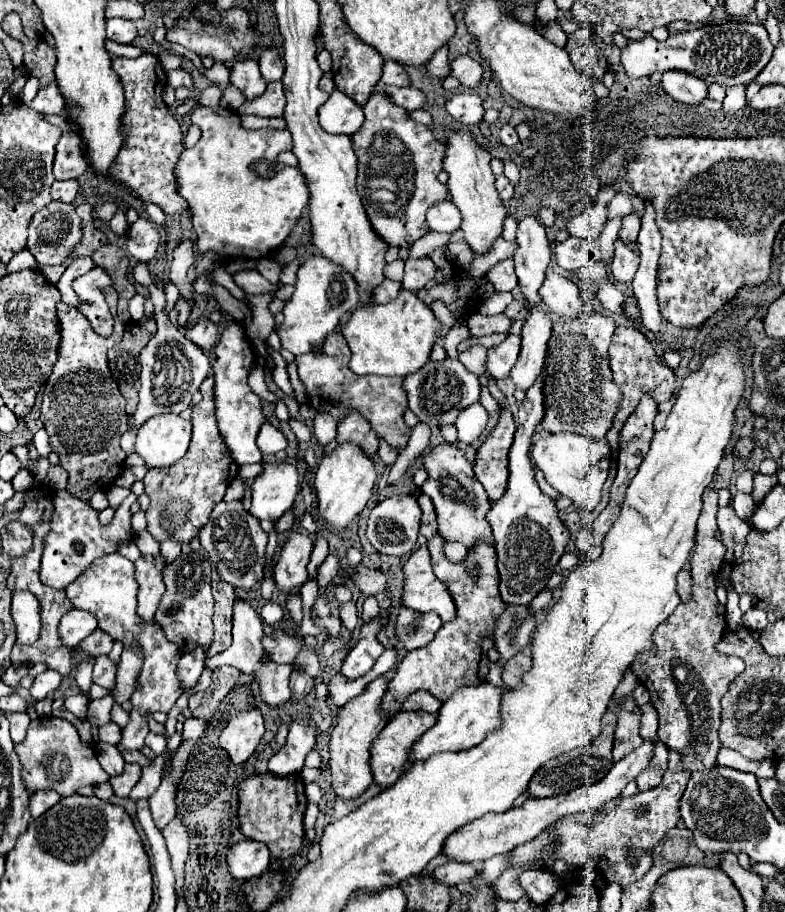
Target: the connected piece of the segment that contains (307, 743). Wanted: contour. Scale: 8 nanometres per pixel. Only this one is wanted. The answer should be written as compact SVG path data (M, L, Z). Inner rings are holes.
M291 720L287 744L269 760L269 772L275 776L299 774L305 756L313 750L313 746L315 746L315 728Z

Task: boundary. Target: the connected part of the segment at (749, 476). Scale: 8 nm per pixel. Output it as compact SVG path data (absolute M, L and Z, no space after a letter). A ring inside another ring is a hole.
M745 470L745 472L741 472L741 474L737 476L735 488L737 488L737 492L751 494L751 488L753 488L753 472L751 472L751 470Z

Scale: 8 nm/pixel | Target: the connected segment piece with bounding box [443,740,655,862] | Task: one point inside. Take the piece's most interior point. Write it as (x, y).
(493, 834)

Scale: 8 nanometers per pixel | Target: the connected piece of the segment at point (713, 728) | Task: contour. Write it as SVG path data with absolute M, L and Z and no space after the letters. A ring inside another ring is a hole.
M709 486L703 494L703 510L697 522L697 546L691 558L693 602L679 604L673 616L669 616L667 622L655 630L657 654L643 652L643 656L639 656L639 660L631 666L639 682L649 690L651 704L659 712L659 740L671 750L679 750L691 772L715 766L715 758L721 748L717 738L717 728L721 724L721 698L731 680L735 680L735 676L739 676L745 668L741 658L715 652L715 646L723 638L725 630L723 606L715 596L717 576L725 556L723 542L715 538L717 508L717 492ZM653 672L659 672L661 676L653 678Z

